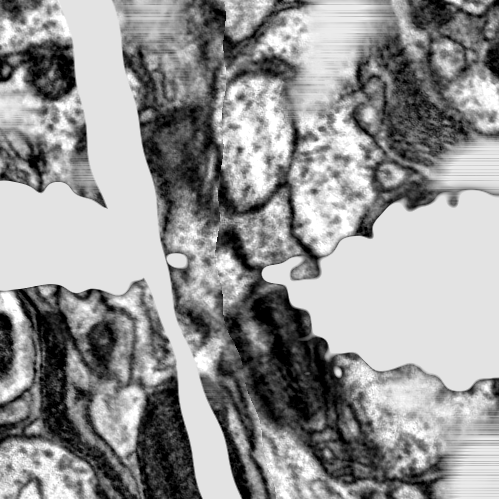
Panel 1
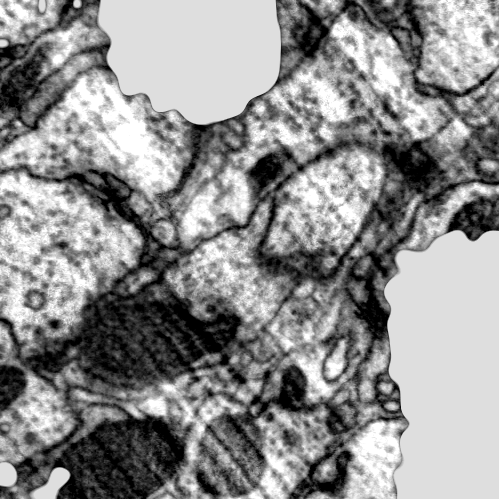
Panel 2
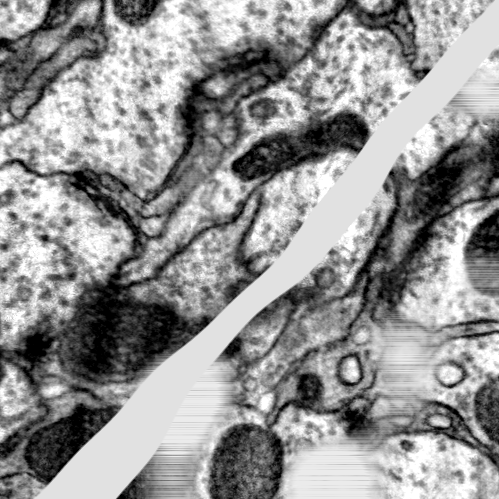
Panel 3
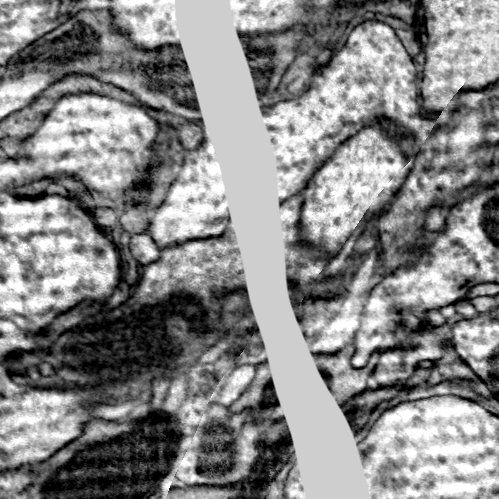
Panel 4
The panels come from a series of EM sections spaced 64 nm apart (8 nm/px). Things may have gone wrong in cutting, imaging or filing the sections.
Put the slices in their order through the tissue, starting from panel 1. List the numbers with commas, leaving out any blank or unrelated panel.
1, 4, 2, 3

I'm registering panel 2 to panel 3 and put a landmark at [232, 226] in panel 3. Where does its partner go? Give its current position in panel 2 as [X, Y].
[242, 235]

